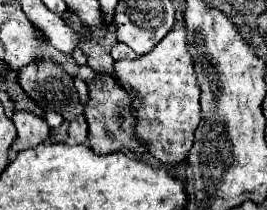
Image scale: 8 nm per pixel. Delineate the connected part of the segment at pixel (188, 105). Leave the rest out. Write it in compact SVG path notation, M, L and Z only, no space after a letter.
M176 26L152 52L138 60L114 62L114 76L130 94L130 108L136 120L134 134L146 146L148 154L162 164L178 166L184 162L192 148L194 126L198 126L200 118L198 82L194 78L194 60L186 50L184 26Z

